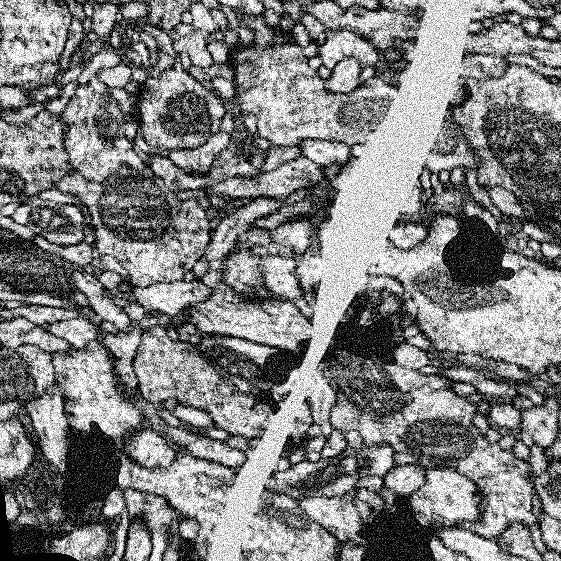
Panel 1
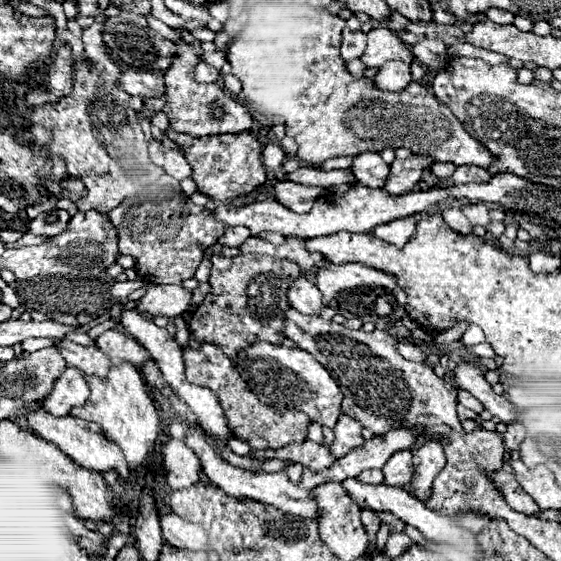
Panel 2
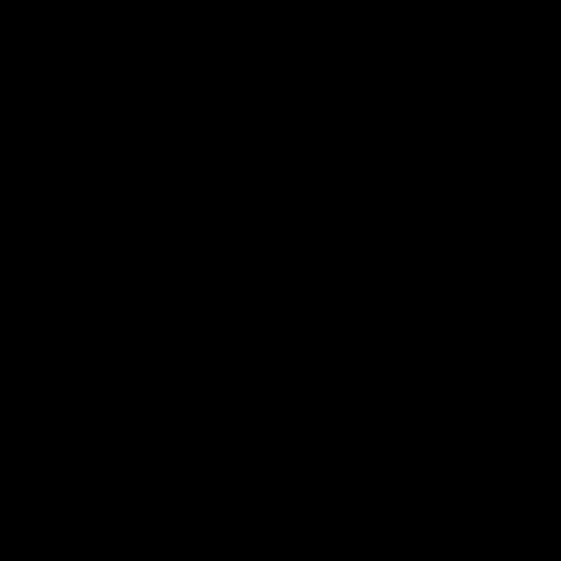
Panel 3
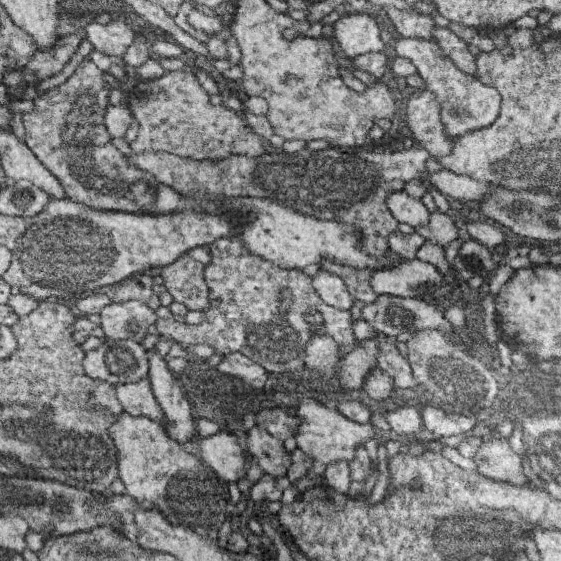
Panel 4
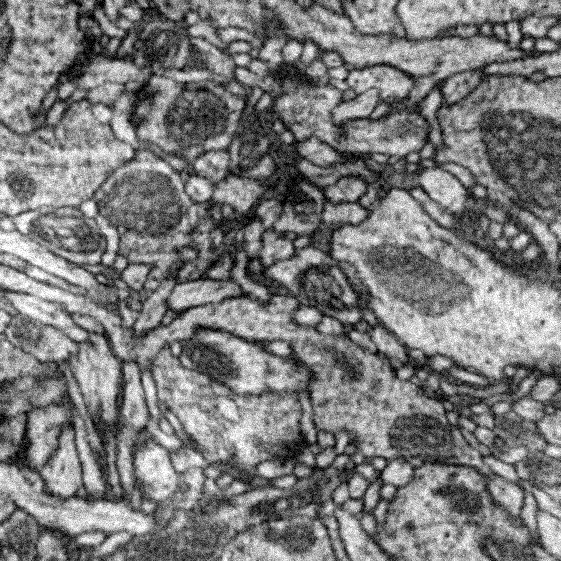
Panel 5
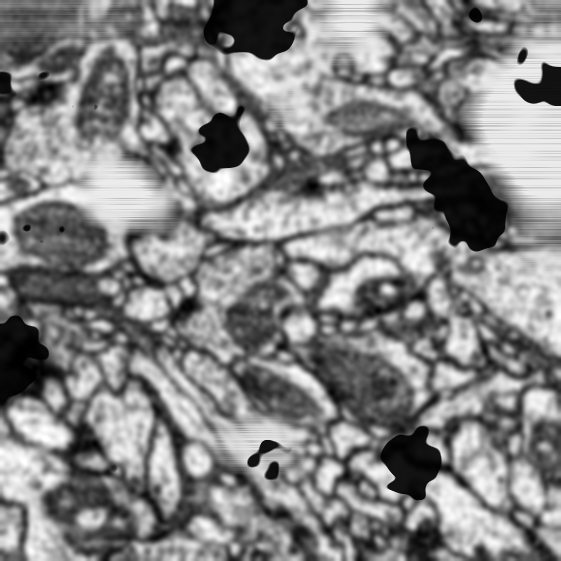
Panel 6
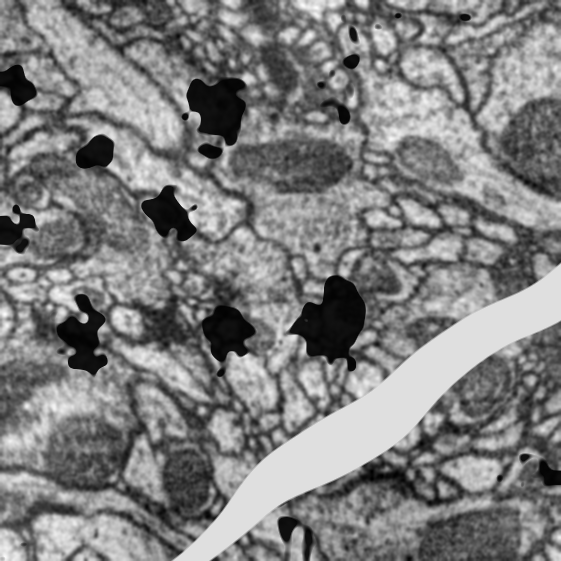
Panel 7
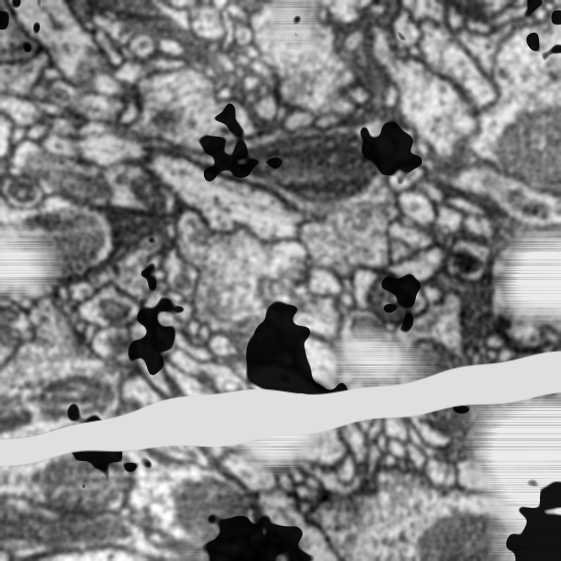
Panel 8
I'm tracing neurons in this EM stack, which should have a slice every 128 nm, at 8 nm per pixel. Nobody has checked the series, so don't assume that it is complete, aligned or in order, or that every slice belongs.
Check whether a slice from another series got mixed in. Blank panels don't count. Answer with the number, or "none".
none

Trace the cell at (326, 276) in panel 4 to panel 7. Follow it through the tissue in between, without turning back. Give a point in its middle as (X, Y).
(310, 286)

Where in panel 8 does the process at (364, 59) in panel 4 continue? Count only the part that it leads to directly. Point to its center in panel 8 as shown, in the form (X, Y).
(357, 38)

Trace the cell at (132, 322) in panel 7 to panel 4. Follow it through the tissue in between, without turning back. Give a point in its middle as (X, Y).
(179, 421)

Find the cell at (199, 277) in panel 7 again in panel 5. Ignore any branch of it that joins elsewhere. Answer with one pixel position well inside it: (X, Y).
(157, 223)

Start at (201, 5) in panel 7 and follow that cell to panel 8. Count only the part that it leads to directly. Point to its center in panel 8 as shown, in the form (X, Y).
(206, 23)

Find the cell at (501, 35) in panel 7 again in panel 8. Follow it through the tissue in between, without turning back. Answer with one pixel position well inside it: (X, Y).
(483, 48)

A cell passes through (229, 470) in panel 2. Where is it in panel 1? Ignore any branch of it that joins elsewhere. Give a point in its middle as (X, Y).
(337, 514)

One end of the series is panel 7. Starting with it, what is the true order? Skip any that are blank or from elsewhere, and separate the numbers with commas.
7, 8, 4, 6, 2, 1, 5

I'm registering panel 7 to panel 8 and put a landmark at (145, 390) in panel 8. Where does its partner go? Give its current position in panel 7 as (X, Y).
(134, 381)

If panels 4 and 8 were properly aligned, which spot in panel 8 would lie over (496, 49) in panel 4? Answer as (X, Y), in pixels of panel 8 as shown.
(504, 29)

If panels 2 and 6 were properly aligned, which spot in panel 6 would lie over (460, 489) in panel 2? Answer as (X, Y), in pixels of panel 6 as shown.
(457, 503)

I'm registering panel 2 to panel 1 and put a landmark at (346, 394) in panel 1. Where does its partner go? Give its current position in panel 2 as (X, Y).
(344, 385)

